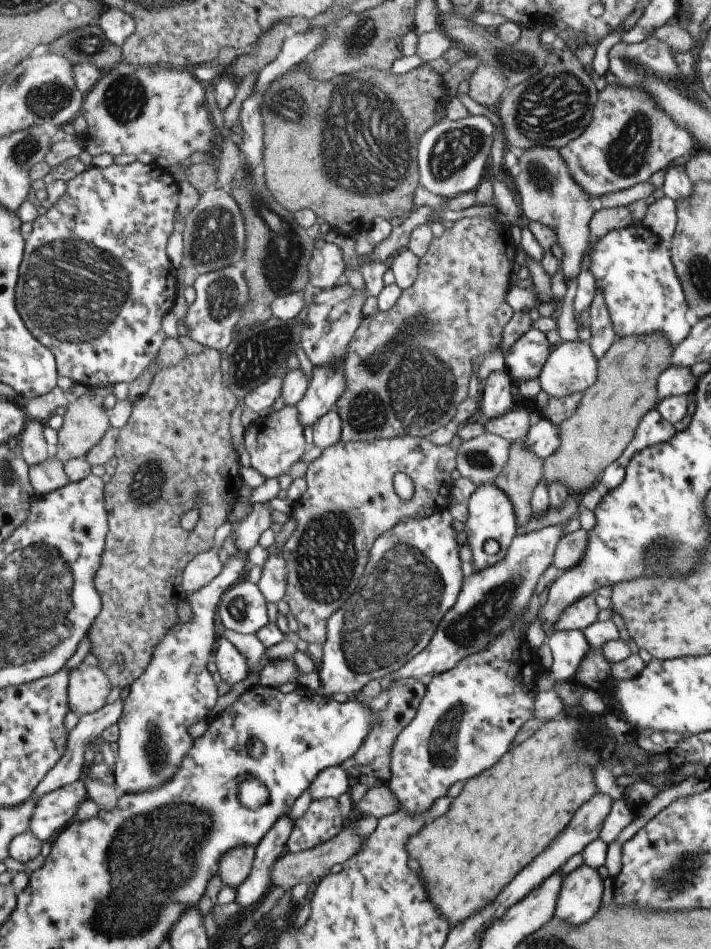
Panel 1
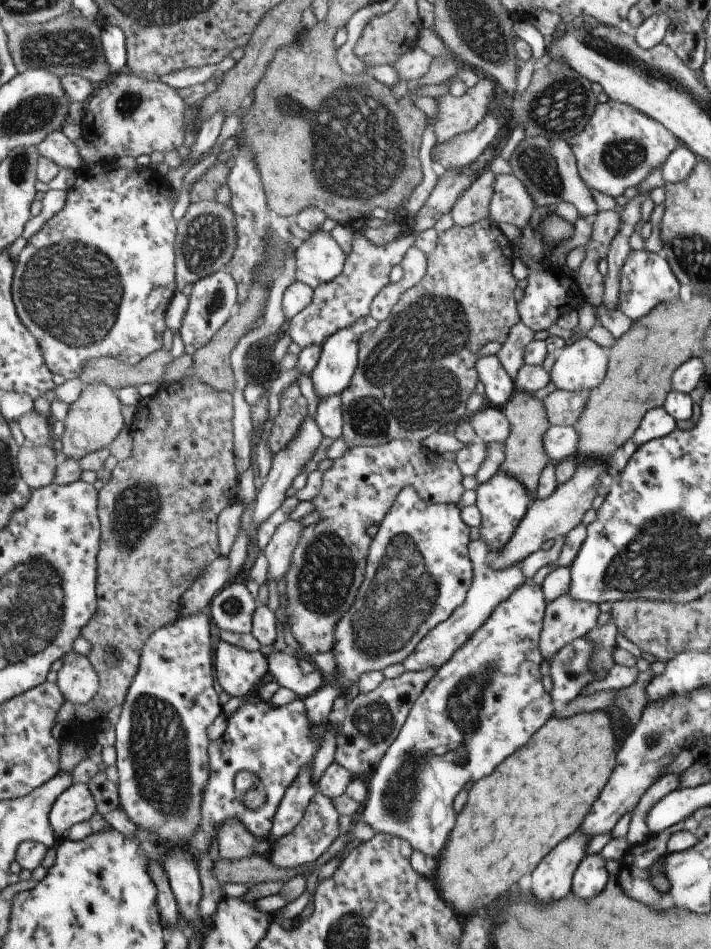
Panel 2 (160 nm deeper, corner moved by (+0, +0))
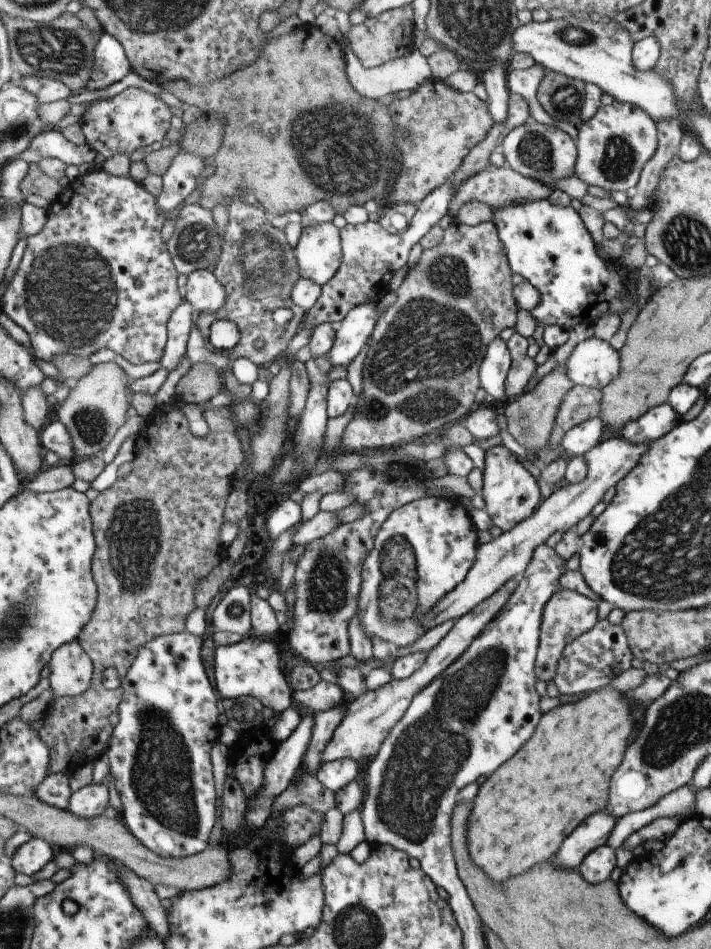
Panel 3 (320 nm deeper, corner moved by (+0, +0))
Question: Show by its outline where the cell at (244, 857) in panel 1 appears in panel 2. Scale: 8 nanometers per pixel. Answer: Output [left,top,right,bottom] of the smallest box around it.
[217,819,257,860]

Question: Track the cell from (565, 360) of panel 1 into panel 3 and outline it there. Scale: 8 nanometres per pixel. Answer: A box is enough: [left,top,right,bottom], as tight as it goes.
[565,336,620,389]

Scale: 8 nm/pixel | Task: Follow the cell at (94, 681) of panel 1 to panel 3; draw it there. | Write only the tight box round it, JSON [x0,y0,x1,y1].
[49,639,96,700]

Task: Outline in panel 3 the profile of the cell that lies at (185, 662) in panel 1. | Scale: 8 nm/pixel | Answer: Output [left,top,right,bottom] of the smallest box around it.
[106,632,222,859]

